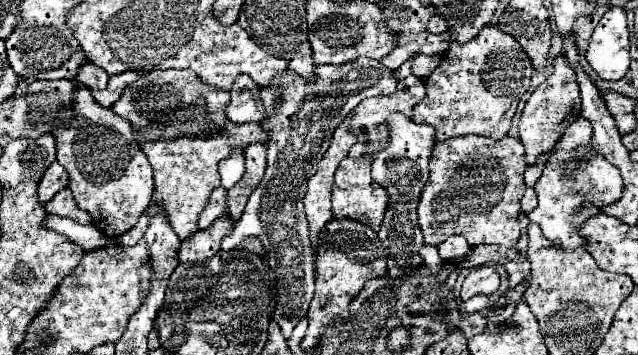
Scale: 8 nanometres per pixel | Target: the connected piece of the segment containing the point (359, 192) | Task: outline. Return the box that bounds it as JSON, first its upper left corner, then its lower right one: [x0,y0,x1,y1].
[331,155,389,231]

